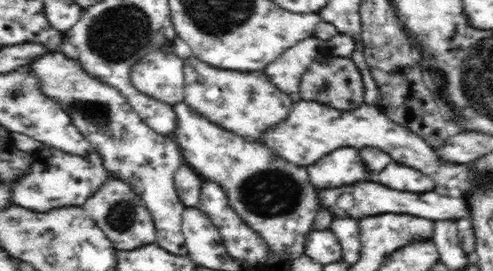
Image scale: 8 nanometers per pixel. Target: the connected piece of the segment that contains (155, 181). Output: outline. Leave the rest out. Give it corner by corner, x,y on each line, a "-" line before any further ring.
60,51
47,52
34,59
25,71
38,77
42,92
70,114
75,127
86,137
102,159
112,178
126,181
143,200
156,229
155,243
173,255
188,255
182,232
182,215
186,205
179,199
174,175
184,161
173,135
153,131
127,103
119,90
91,77
78,61

